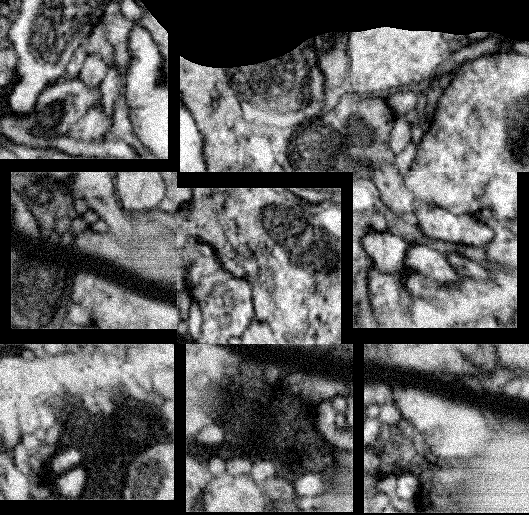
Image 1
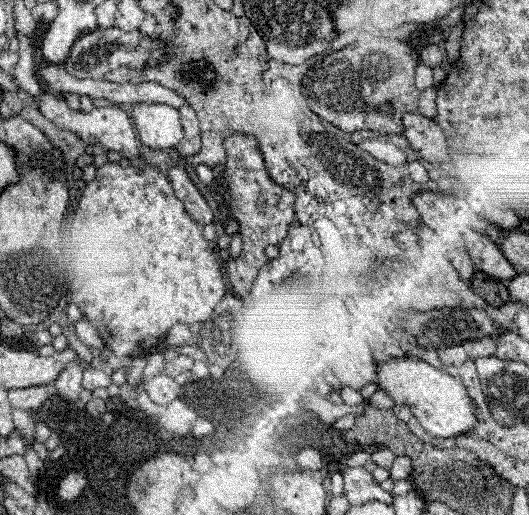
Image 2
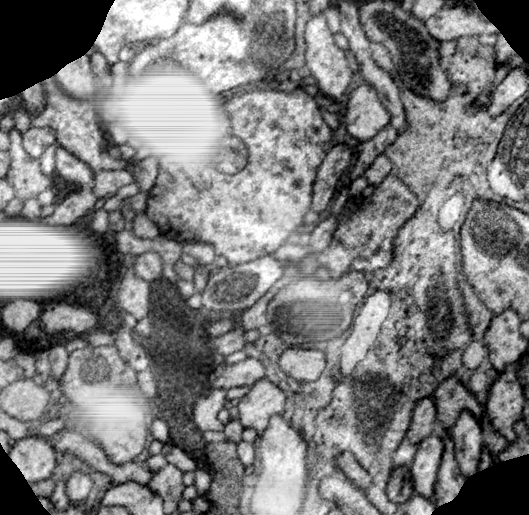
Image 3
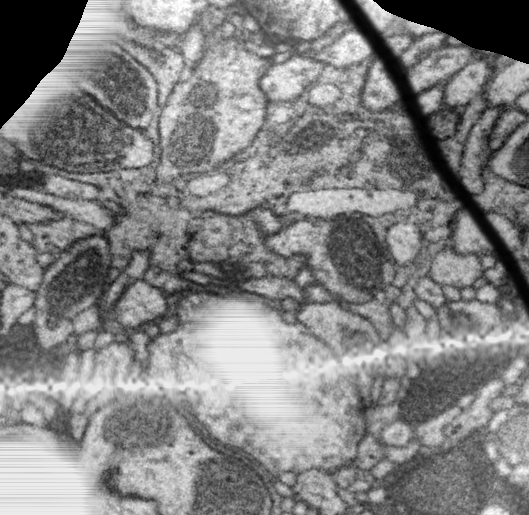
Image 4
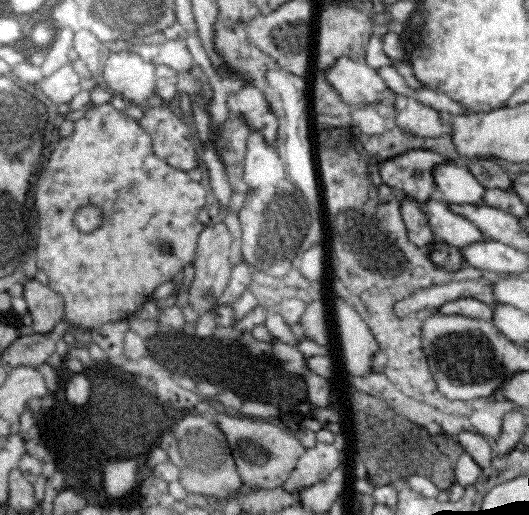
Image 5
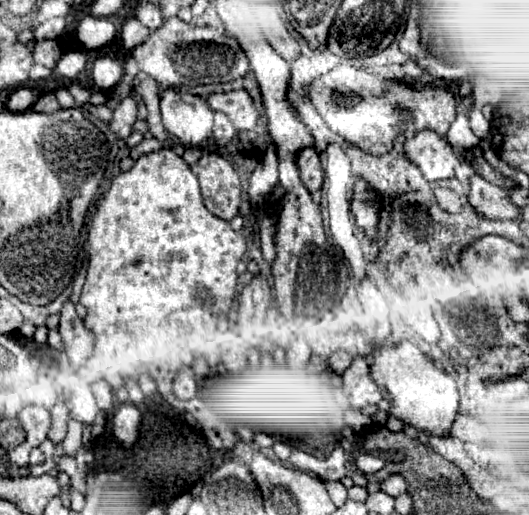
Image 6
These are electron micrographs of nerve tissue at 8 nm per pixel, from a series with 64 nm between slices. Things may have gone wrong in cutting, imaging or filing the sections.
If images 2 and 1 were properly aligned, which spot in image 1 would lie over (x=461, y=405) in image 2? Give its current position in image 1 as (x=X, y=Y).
(x=468, y=422)

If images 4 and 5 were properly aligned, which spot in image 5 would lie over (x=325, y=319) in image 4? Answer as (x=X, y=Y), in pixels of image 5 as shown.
(x=214, y=243)

